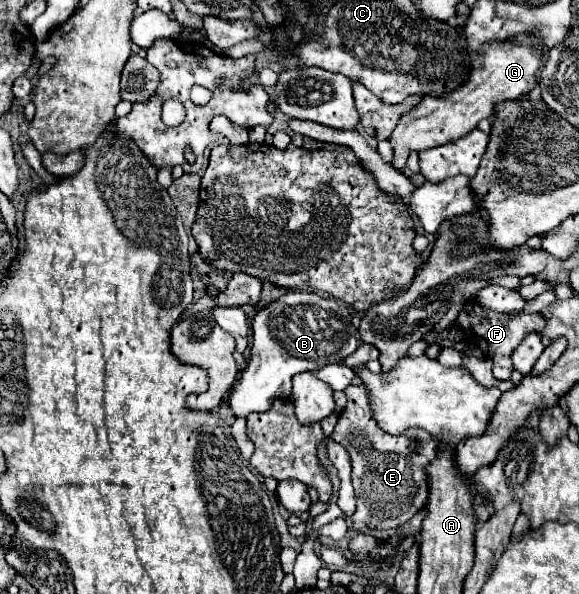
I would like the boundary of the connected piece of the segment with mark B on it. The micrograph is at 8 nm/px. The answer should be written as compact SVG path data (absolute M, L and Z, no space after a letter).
M288 292L268 304L254 316L254 344L246 368L238 374L226 404L234 416L266 412L276 398L288 398L292 376L298 372L316 372L326 364L342 362L352 354L360 340L352 326L352 310L334 298L322 298L316 292Z

